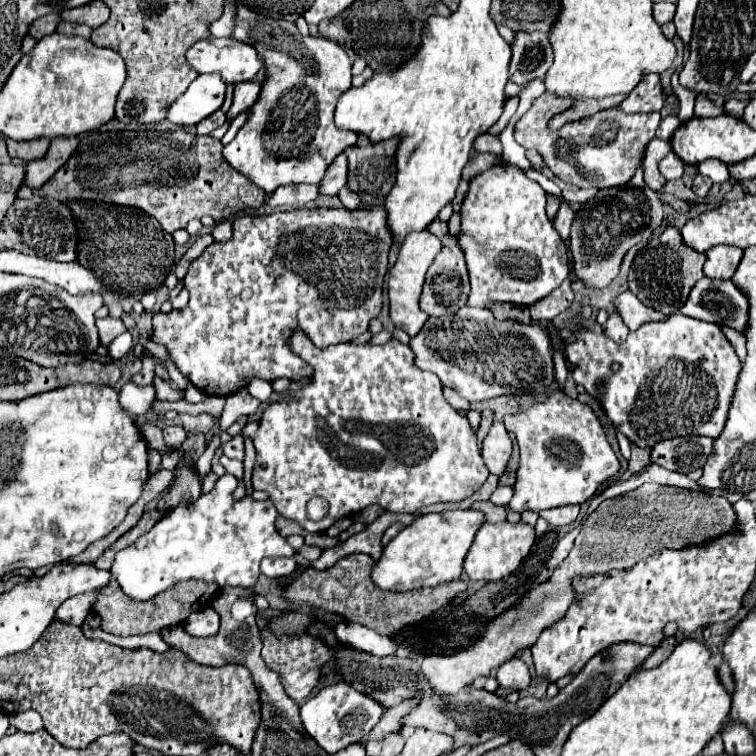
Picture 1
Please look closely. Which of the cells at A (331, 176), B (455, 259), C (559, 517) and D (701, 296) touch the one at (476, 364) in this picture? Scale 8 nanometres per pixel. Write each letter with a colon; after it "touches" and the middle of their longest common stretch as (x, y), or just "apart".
A: apart
B: touches (448, 314)
C: apart
D: apart

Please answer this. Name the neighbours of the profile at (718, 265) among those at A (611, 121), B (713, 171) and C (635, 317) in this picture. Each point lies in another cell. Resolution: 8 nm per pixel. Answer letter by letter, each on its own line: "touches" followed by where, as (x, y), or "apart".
A: apart
B: apart
C: apart

